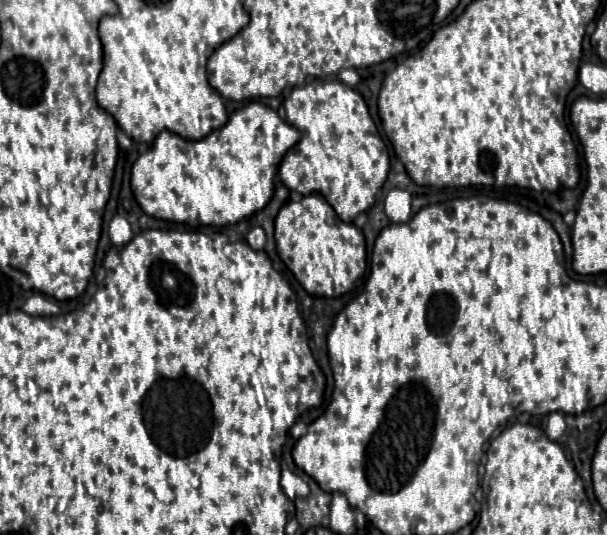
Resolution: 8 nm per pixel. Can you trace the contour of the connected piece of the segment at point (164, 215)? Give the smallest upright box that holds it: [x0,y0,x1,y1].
[130,100,300,226]

